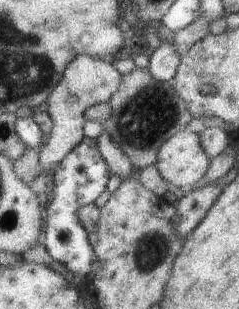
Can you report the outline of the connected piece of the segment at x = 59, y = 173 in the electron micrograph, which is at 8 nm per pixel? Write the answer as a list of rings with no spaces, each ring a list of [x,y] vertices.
[[[85,138],[83,143],[72,154],[69,154],[56,170],[55,196],[49,208],[43,233],[43,243],[48,252],[57,262],[70,270],[70,275],[86,278],[93,273],[93,264],[96,262],[96,248],[91,244],[89,232],[85,228],[80,212],[83,206],[91,205],[99,200],[101,194],[108,190],[112,171],[108,160],[100,150],[99,139]]]

